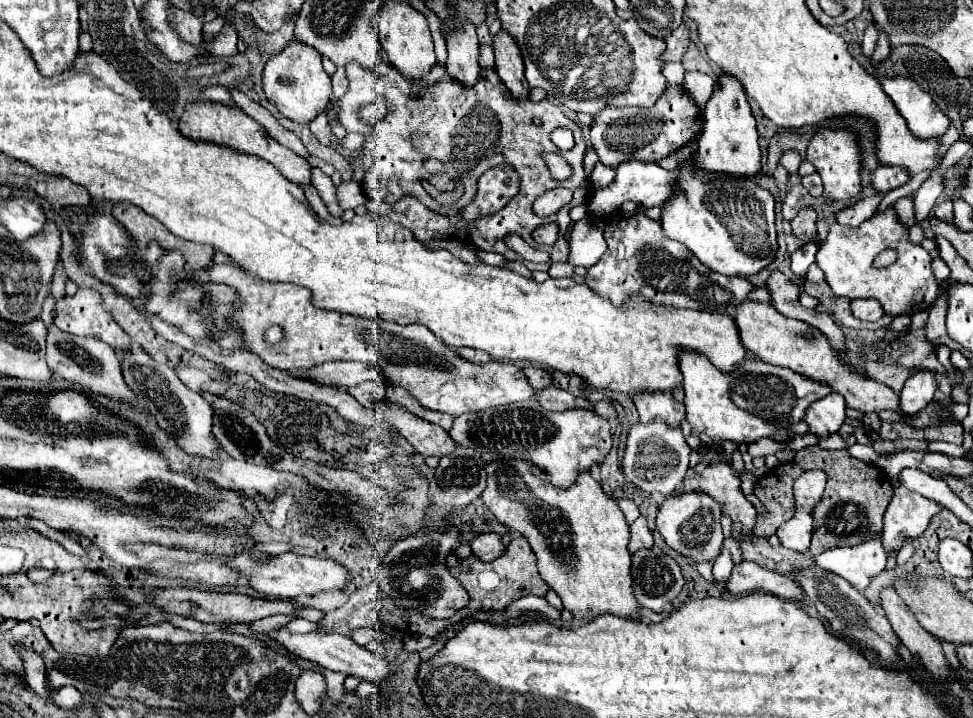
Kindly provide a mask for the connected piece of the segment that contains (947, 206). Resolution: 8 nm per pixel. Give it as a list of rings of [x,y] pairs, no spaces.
[[[949,201],[939,203],[937,209],[935,209],[935,217],[943,219],[943,221],[947,221],[947,223],[953,223],[953,203],[949,203]]]

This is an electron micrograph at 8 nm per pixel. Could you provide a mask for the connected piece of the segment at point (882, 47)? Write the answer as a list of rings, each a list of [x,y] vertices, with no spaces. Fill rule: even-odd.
[[[877,31],[879,33],[879,39],[877,39],[877,47],[875,47],[875,53],[873,53],[873,61],[879,63],[883,59],[889,57],[889,51],[891,51],[891,45],[887,43],[887,35],[883,35],[883,31]]]

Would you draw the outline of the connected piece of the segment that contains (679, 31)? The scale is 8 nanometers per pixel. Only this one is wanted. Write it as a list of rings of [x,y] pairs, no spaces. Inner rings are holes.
[[[683,21],[679,27],[675,27],[671,31],[671,35],[665,39],[667,41],[667,51],[663,55],[663,59],[683,59],[683,55],[687,53],[689,45],[691,45],[691,29],[689,29],[689,23]]]

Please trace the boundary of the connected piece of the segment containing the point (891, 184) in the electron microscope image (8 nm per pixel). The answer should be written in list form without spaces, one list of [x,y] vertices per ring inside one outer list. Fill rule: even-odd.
[[[879,167],[871,175],[871,185],[881,193],[889,193],[905,185],[907,181],[909,181],[909,175],[907,171],[903,171],[903,167]]]

